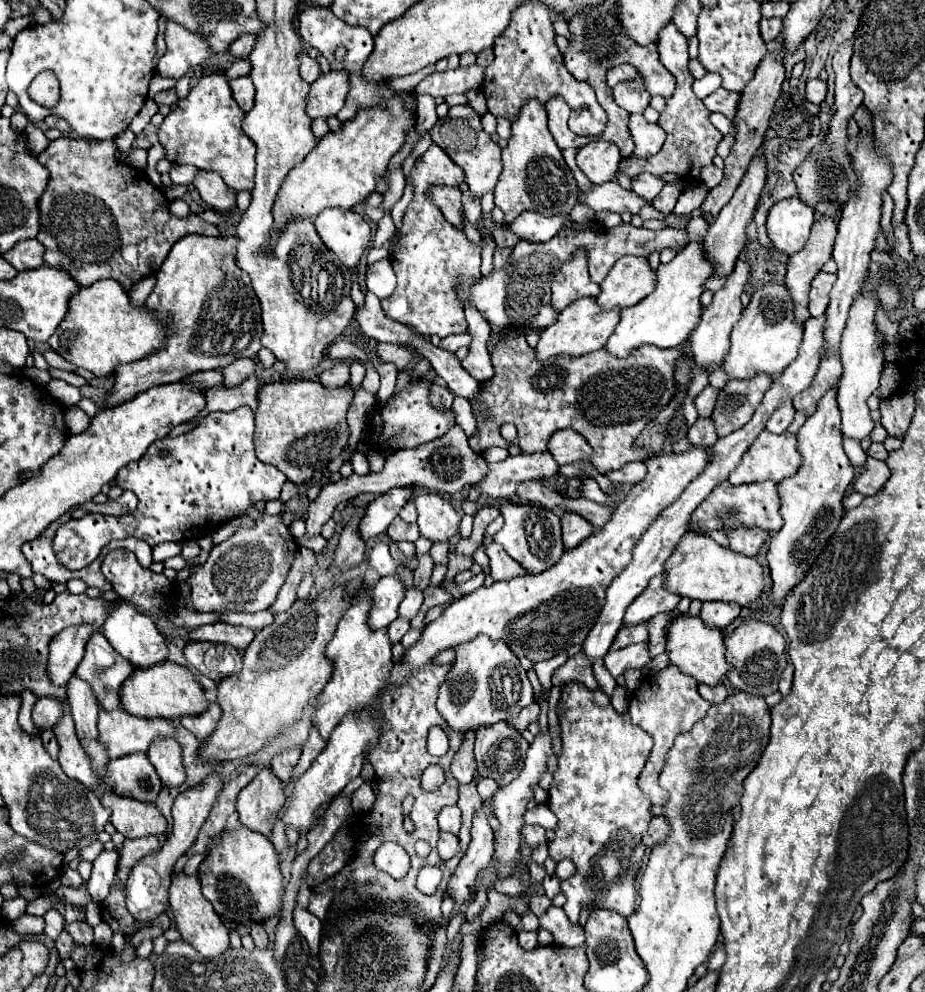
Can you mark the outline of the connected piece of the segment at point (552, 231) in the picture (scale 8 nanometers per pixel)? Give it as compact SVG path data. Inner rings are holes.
M524 212L512 224L510 230L528 242L548 242L568 222L570 216L540 216L538 212Z

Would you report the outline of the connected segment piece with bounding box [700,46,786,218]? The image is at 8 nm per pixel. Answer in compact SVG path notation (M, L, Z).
M780 46L780 54L766 54L766 58L760 62L754 78L748 82L748 86L744 88L744 92L740 94L740 102L738 102L738 110L734 116L734 126L736 126L736 140L732 146L730 156L724 160L724 180L712 188L706 196L706 200L702 202L700 210L702 210L702 218L706 216L718 216L718 212L722 210L724 204L728 204L728 200L732 198L734 190L740 186L742 176L746 174L752 158L758 154L760 146L764 144L766 138L766 130L768 130L768 122L770 116L774 114L774 104L778 100L778 96L782 94L782 82L786 78L786 70L784 70L784 48Z

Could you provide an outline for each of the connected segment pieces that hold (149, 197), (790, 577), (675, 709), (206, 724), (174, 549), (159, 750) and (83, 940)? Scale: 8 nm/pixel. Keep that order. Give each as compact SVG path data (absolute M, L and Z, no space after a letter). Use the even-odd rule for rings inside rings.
M62 136L50 142L50 146L38 156L38 160L50 170L50 180L40 198L40 232L36 238L46 248L44 262L48 266L64 268L80 286L90 286L98 280L112 278L120 282L124 290L130 290L132 284L160 270L164 258L168 256L168 250L172 248L172 244L176 244L176 240L188 234L220 236L220 230L204 222L194 212L188 218L172 216L166 196L148 180L148 176L142 170L116 160L114 152L114 140L86 140ZM74 220L78 220L80 226L76 226ZM136 256L138 262L130 264Z
M832 388L820 400L818 410L800 428L796 440L802 464L792 478L778 482L780 516L784 520L784 526L776 534L772 534L766 552L772 578L772 604L782 604L794 590L794 586L804 580L844 516L842 498L854 478L854 468L842 448L836 388Z
M672 664L668 668L664 668L658 676L654 676L650 680L644 680L642 686L632 694L630 708L628 708L632 724L644 728L654 738L654 748L652 748L650 758L648 758L644 770L642 770L640 780L638 780L641 790L650 799L651 804L663 806L669 799L669 793L659 786L658 778L662 768L664 768L666 754L674 744L674 738L678 734L688 732L698 720L702 720L710 706L712 704L706 702L698 694L698 682L692 676L682 674Z
M208 702L208 708L206 708L202 714L182 716L182 718L180 718L180 724L182 724L186 730L190 730L198 740L206 740L206 738L214 732L214 728L216 728L220 716L222 716L220 706L218 706L216 702Z
M162 542L162 544L154 546L152 552L154 552L154 562L164 562L166 558L180 554L180 544L178 542Z
M174 738L154 740L146 754L164 786L180 786L184 782L186 772L182 766L182 750Z
M74 922L74 924L66 924L66 930L70 932L70 936L74 938L74 942L78 944L92 944L94 942L94 932L92 926L88 926L88 922Z

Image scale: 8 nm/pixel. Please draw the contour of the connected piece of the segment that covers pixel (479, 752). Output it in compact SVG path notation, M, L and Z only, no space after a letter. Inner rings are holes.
M498 722L476 732L474 754L478 756L478 774L482 778L494 778L500 786L520 774L524 752L530 746L524 736L510 726L508 722ZM484 730L488 730L488 734Z

